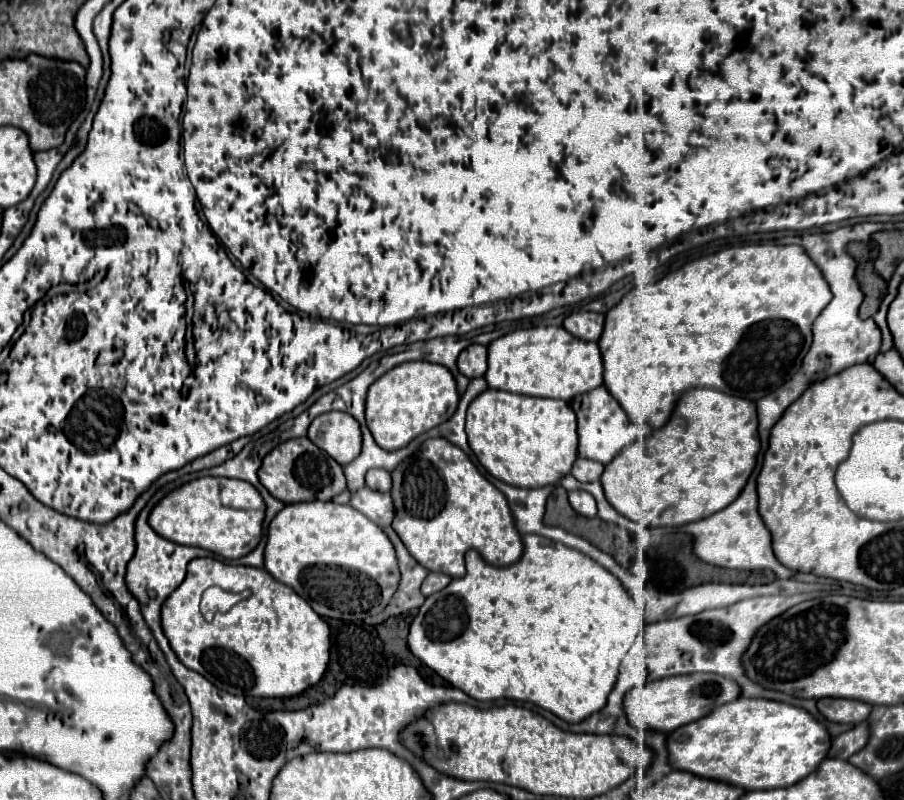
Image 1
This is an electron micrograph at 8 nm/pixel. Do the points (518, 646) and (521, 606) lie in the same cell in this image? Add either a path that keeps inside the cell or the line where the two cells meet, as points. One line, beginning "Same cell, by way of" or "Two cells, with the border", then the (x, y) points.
Same cell, by way of (515, 626)

